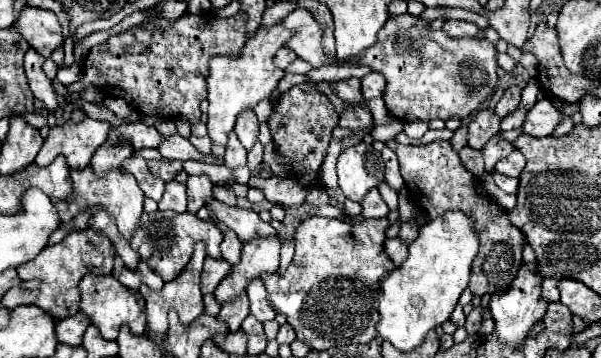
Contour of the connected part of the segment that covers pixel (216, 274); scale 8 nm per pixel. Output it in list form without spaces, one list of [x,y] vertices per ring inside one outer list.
[[[207,257],[203,271],[201,271],[201,293],[209,295],[217,289],[217,285],[225,279],[225,275],[229,275],[231,265],[227,261],[217,261]]]

